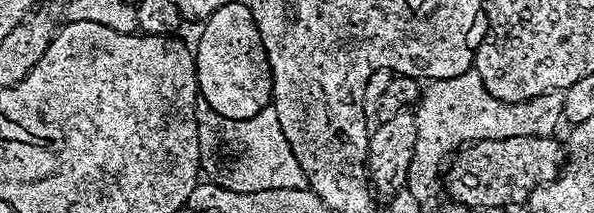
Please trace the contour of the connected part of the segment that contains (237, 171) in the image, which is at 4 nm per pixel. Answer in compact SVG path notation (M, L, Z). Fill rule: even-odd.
M267 108L255 118L231 125L230 151L223 156L215 168L213 177L223 190L232 192L264 192L265 190L307 189L308 170L302 166L293 147L278 122L278 114Z

